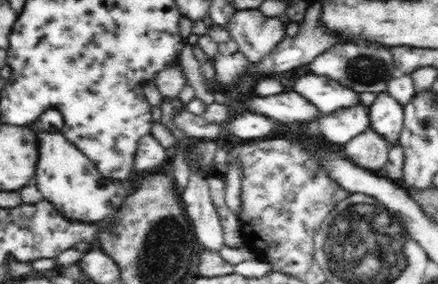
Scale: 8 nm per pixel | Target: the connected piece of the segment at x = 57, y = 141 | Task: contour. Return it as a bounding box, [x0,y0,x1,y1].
[27,119,129,222]

